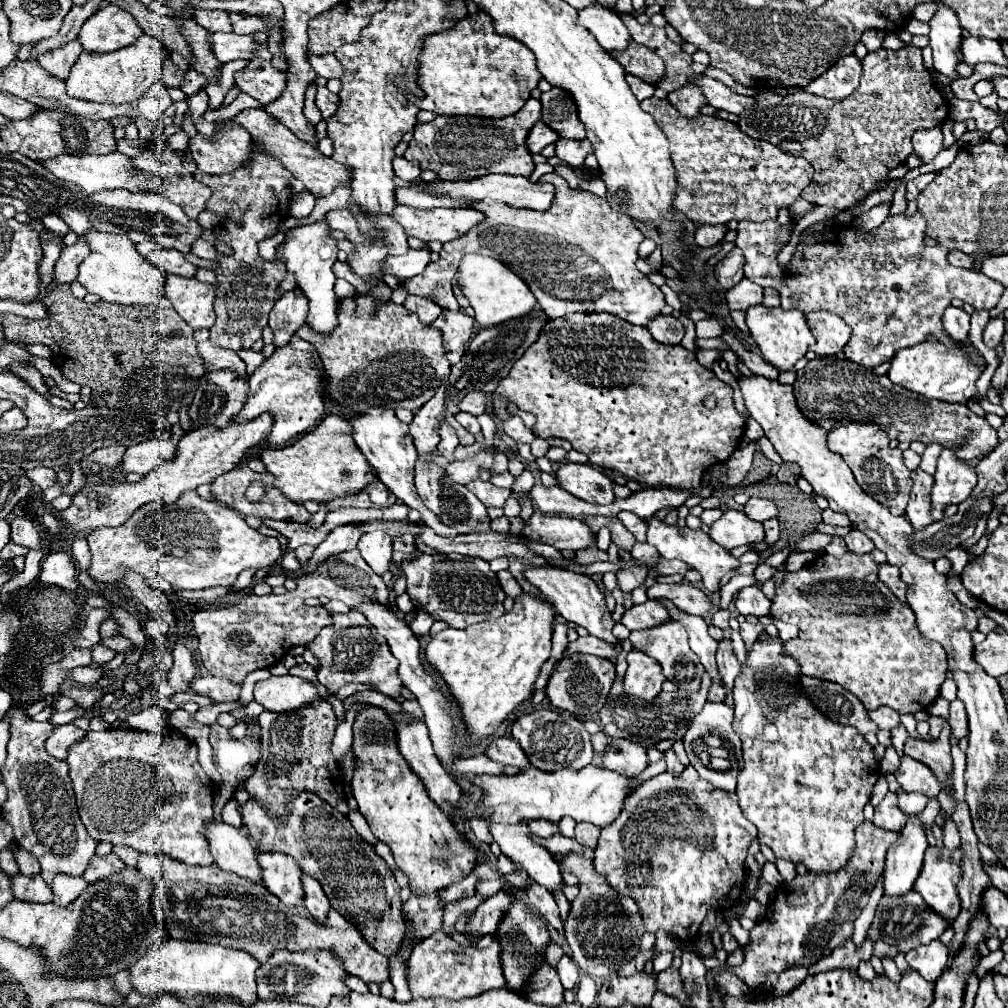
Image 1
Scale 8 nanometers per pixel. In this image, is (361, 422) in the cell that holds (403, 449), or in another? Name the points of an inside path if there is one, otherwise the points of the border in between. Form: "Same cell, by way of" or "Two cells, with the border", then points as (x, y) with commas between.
Same cell, by way of (398, 450), (395, 435)

